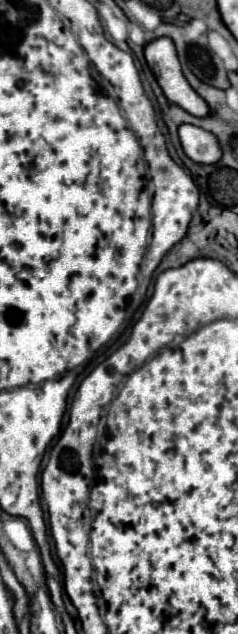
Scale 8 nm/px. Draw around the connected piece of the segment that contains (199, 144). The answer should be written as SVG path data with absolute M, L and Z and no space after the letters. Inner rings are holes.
M180 125L178 127L178 135L180 135L180 143L182 143L182 149L184 153L196 161L196 163L218 163L220 157L222 157L222 151L220 151L220 145L218 145L218 139L196 127L196 125Z

